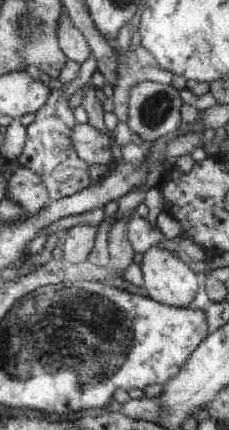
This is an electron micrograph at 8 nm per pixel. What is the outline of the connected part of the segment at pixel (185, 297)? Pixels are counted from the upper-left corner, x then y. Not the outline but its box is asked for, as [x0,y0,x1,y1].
[141,246,198,308]

